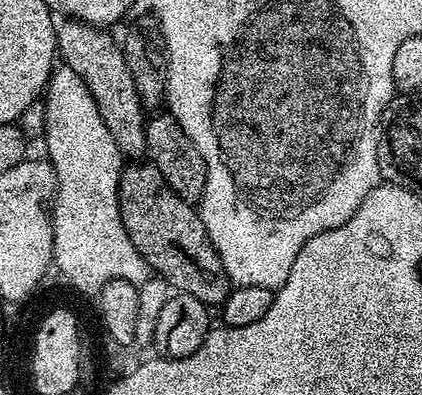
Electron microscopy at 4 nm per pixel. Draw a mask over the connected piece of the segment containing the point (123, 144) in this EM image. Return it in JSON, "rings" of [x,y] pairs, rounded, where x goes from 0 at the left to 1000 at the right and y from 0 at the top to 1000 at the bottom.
{"rings":[[[154,51],[133,68],[135,132],[142,154],[164,167],[197,203],[232,266],[242,309],[261,327],[273,365],[306,405],[325,405],[346,387],[348,334],[344,316],[348,281],[334,266],[334,246],[325,238],[320,203],[310,203],[310,182],[301,172],[296,129],[289,109],[265,96],[256,73],[218,66],[204,56]]]}

